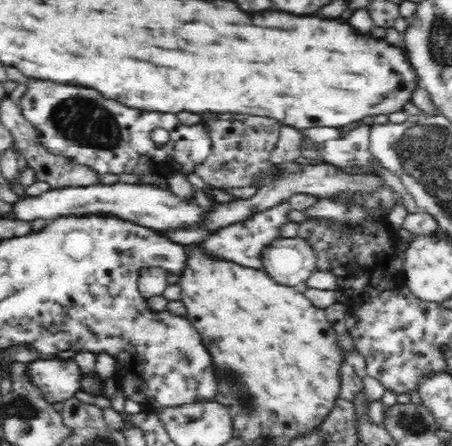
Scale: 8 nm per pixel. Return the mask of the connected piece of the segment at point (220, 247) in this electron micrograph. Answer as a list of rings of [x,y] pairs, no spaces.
[[[283,199],[277,205],[271,205],[263,211],[255,211],[243,221],[229,223],[225,227],[218,228],[215,232],[208,234],[203,241],[204,246],[209,253],[217,257],[224,257],[231,261],[236,261],[241,265],[253,267],[255,269],[264,269],[263,254],[271,242],[280,240],[281,227],[289,223],[289,213],[292,207],[288,199]]]

